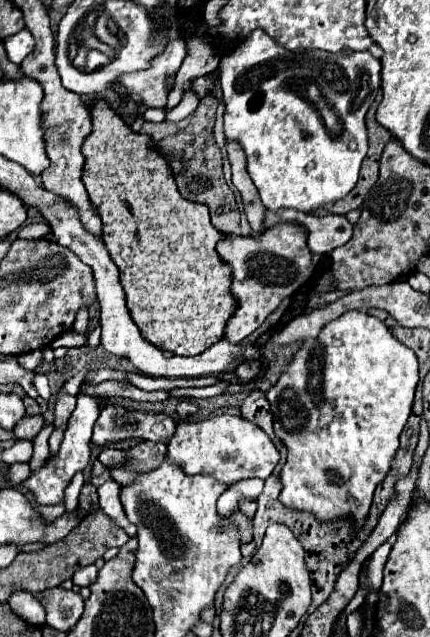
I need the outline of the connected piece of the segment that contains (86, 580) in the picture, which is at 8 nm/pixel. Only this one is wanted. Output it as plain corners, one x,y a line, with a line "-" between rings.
95,565
81,567
81,569
75,571
75,575
73,575
73,583
79,585
79,587
89,587
95,579
97,579
97,567
95,567

